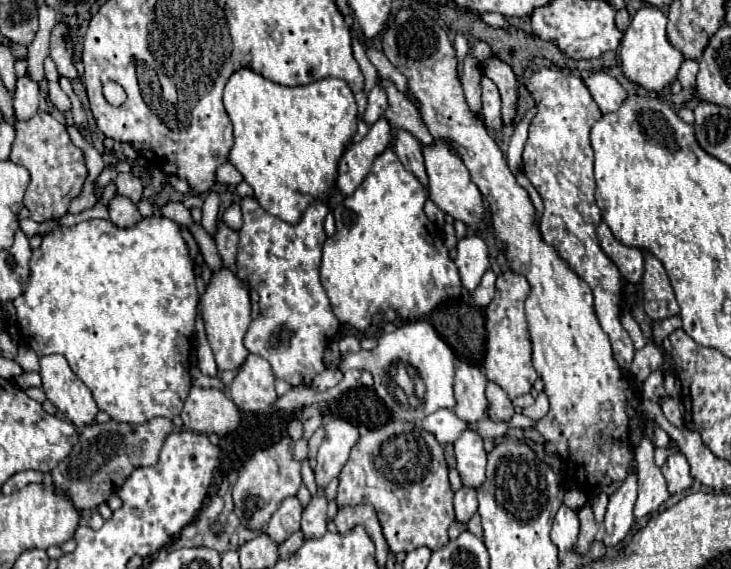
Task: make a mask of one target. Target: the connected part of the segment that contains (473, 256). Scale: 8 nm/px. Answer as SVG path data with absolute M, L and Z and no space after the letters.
M477 235L463 237L457 243L455 265L459 269L463 287L473 291L479 285L483 273L491 267L489 257L487 257L487 245L483 243L483 239L477 237Z

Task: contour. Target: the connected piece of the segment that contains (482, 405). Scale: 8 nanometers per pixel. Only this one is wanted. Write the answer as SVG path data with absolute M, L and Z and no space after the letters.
M457 363L455 369L455 399L457 405L453 407L455 415L463 421L477 421L487 411L487 397L485 397L485 383L487 377L469 363Z

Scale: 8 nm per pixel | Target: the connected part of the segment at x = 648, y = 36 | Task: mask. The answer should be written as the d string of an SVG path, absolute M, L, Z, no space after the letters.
M643 7L635 13L631 19L631 25L623 33L621 45L619 45L619 65L621 73L625 75L627 81L637 83L645 91L663 91L677 79L677 71L681 63L685 61L683 55L669 45L665 37L665 25L667 25L667 15L657 9L657 7Z

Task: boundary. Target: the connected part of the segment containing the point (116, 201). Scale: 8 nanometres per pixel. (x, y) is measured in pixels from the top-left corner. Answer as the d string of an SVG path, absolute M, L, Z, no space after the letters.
M115 195L111 199L109 215L111 215L111 221L117 227L133 227L133 225L137 225L143 219L141 213L137 211L135 203L131 199L127 199L127 197L121 197L121 195Z

